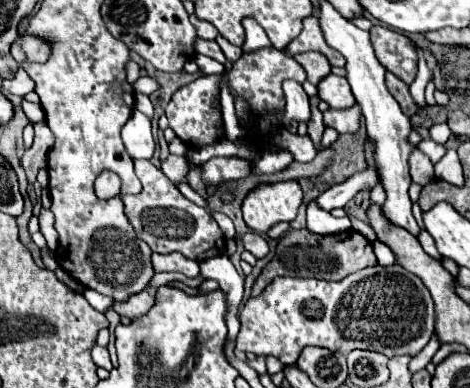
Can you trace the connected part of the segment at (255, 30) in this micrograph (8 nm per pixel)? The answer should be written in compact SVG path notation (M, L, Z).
M243 19L243 27L245 27L245 43L243 43L245 53L251 53L251 51L257 51L257 49L263 49L263 47L271 47L269 37L255 23L255 19Z

